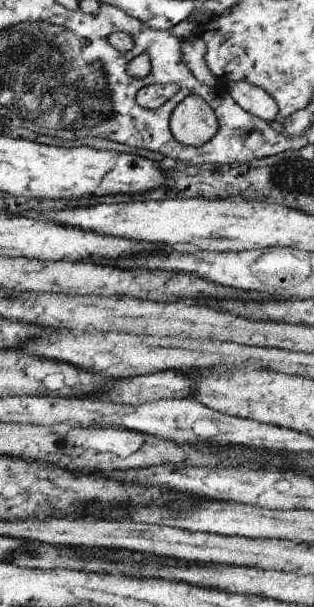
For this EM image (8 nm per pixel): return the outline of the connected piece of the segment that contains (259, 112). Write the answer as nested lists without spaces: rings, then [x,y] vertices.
[[[244,80],[239,82],[225,81],[223,87],[225,92],[230,94],[231,98],[245,112],[275,124],[278,115],[277,105],[267,91]]]

